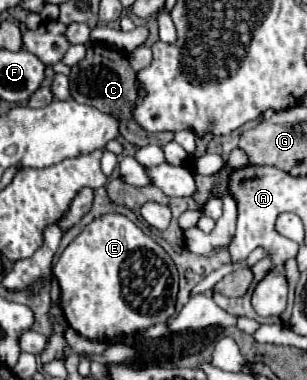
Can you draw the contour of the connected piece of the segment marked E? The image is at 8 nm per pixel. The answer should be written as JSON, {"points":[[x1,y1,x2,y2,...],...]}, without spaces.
{"points":[[109,213,89,223,59,255,53,275,61,287,59,305,69,327,91,341,109,341,117,335,135,335,151,325,167,323,175,313,179,277,173,259,135,223,119,213]]}

